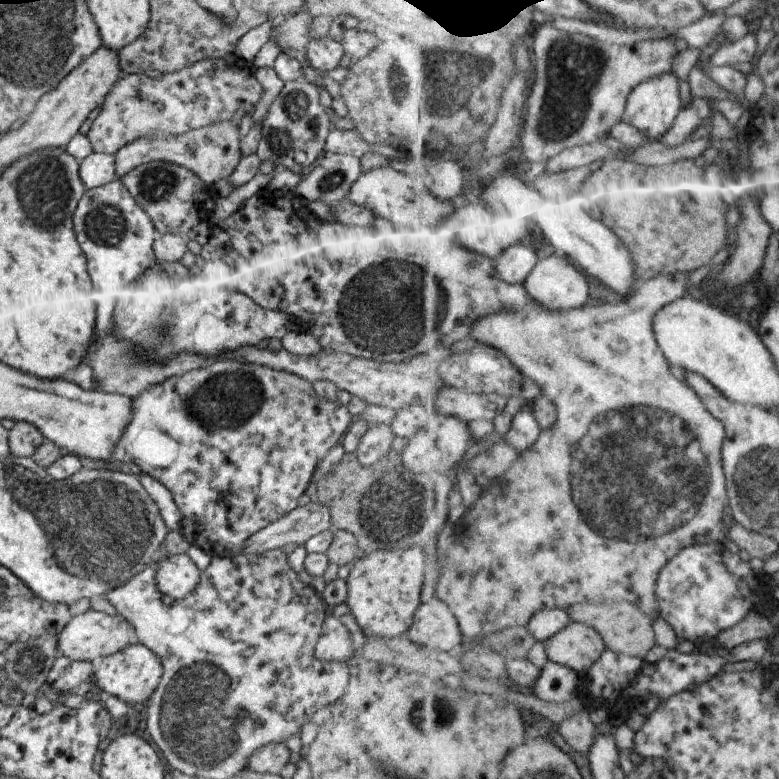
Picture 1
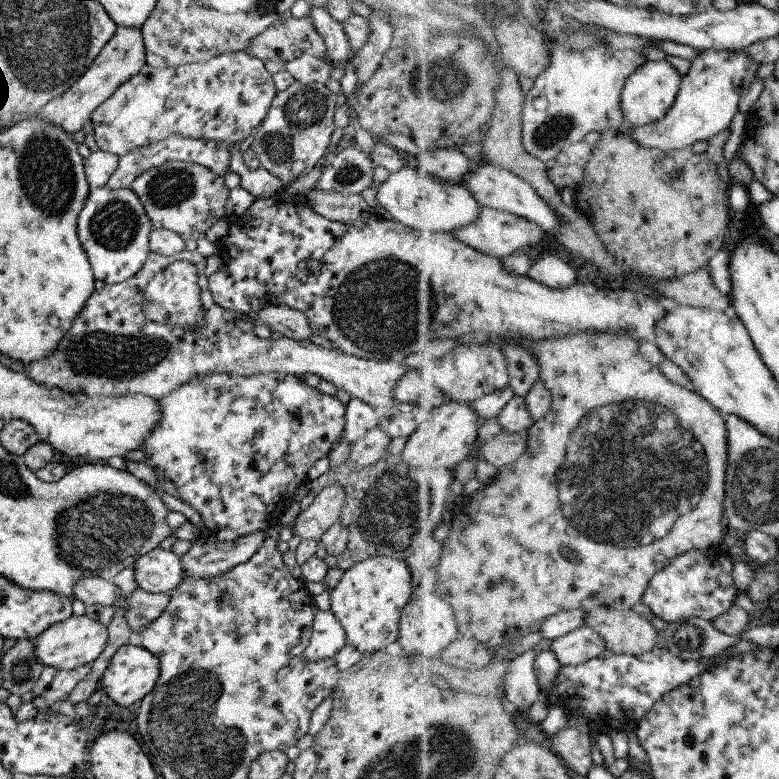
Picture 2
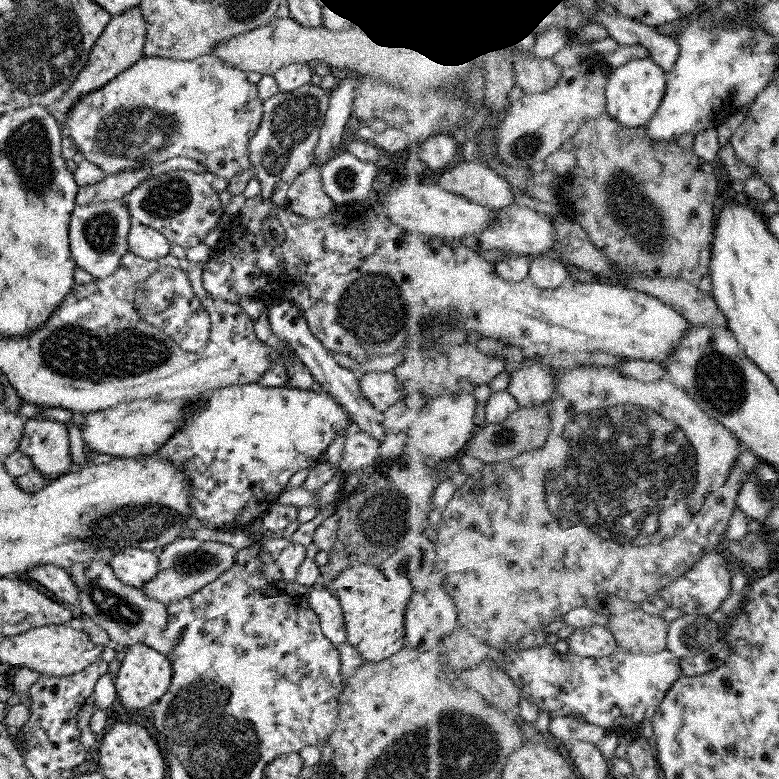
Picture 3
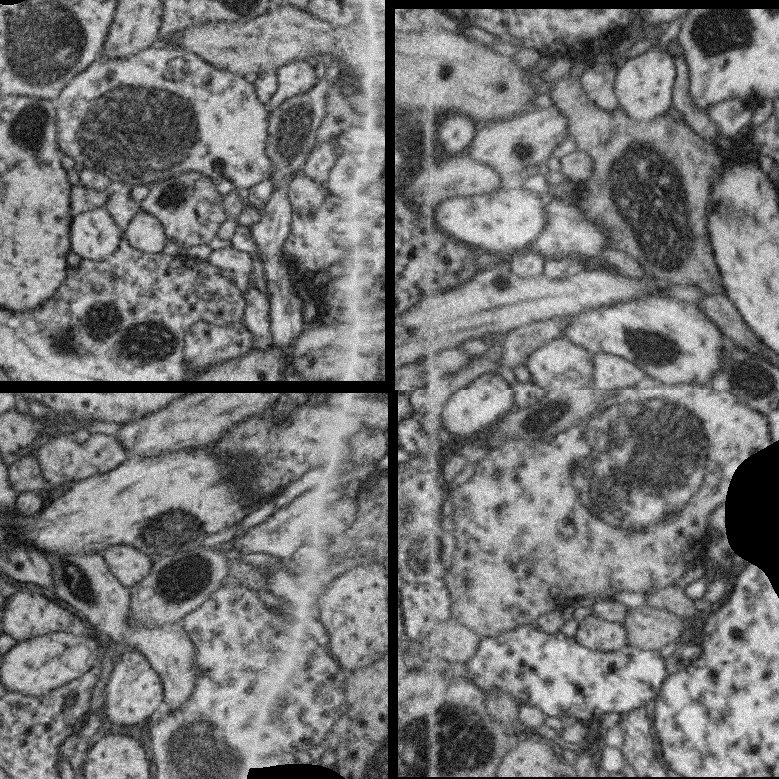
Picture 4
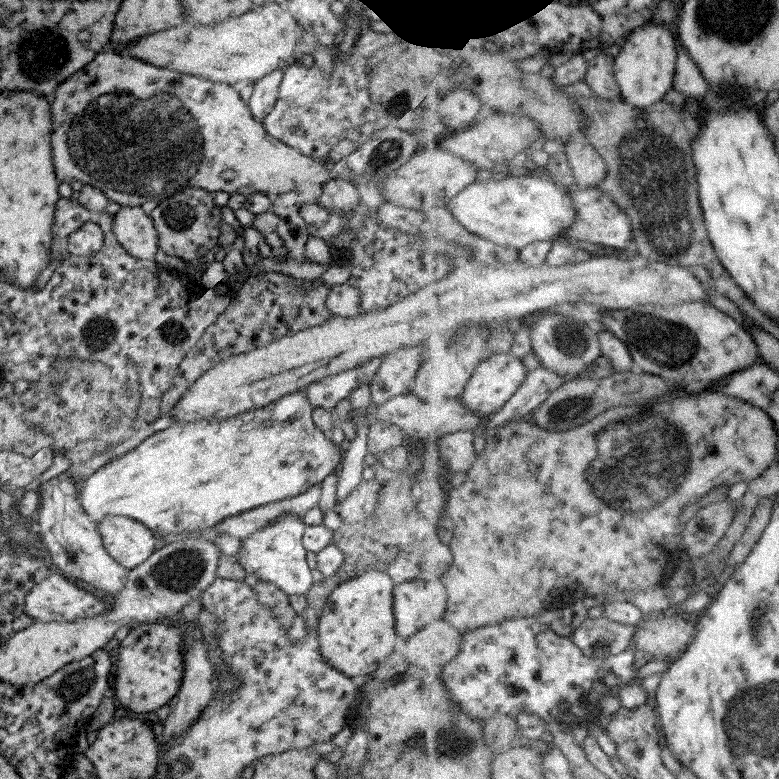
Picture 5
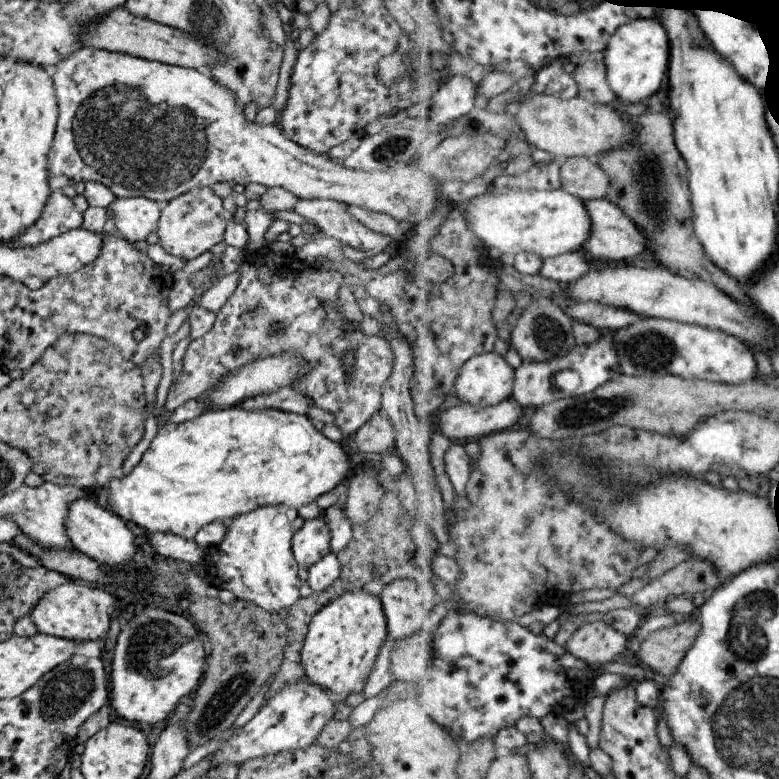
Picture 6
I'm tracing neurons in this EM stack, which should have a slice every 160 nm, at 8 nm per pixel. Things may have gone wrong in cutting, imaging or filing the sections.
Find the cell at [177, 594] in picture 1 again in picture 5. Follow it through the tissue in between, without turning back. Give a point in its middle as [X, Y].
[130, 543]

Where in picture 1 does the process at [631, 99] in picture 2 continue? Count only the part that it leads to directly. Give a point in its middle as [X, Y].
[653, 106]

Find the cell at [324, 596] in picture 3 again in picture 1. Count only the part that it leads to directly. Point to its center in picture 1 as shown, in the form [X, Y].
[333, 645]

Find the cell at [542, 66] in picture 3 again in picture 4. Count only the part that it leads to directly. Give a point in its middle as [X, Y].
[653, 181]

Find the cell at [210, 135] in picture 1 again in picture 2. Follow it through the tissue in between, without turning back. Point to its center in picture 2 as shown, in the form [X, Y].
[214, 156]

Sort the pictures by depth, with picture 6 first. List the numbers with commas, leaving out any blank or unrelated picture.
6, 5, 4, 3, 2, 1

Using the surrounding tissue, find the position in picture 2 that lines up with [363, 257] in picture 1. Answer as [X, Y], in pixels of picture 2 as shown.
[357, 259]

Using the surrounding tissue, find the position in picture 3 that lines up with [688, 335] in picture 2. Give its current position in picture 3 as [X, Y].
[678, 338]

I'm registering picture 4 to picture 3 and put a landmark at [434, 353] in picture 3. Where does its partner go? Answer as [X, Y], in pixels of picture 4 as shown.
[450, 351]

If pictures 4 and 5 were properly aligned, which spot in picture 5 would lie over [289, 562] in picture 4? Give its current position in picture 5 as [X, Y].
[298, 545]

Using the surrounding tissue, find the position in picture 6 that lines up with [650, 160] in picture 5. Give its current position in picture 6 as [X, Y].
[643, 167]

